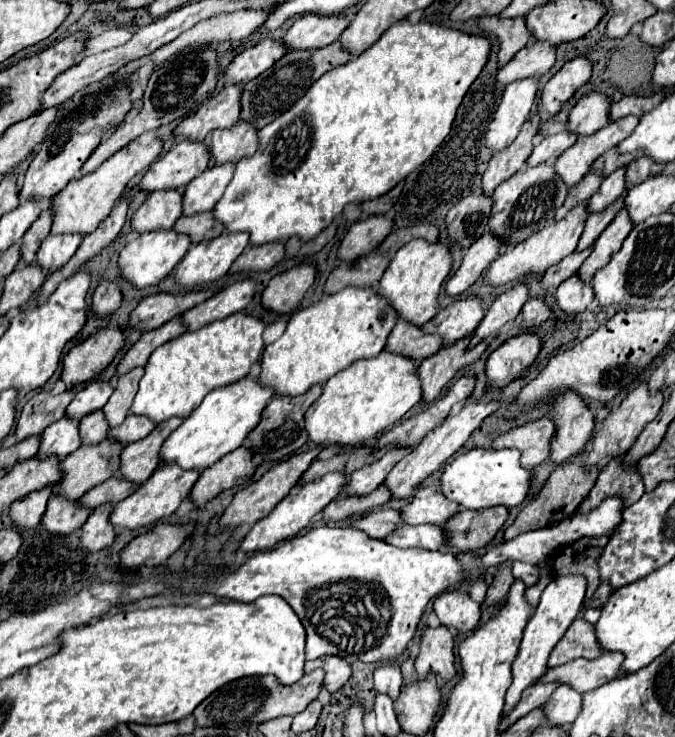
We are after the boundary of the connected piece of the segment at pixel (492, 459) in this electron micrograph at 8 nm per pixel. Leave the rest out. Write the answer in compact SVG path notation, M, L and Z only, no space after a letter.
M472 449L448 461L442 473L442 493L460 503L464 509L484 509L494 505L506 505L508 509L526 501L532 487L532 471L520 465L518 449Z

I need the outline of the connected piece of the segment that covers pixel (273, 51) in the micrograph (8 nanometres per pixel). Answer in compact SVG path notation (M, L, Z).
M264 39L258 45L244 49L226 69L224 79L234 79L234 85L248 83L256 79L260 73L270 69L282 55L286 53L286 47L278 41Z

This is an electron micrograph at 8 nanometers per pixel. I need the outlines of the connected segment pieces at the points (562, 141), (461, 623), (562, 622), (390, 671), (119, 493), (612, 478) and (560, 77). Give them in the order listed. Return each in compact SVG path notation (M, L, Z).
M562 131L562 133L546 137L540 145L534 147L532 155L526 161L526 167L536 167L540 163L556 161L572 143L576 143L576 137L572 133L568 133L568 131Z
M446 591L434 599L434 613L440 623L454 633L470 633L478 627L480 605L468 593Z
M562 575L562 577L556 577L548 583L548 587L544 589L544 593L540 597L540 605L536 607L534 615L530 617L530 621L524 629L524 637L522 637L516 661L512 663L514 681L512 681L512 685L508 687L508 693L506 693L504 713L510 713L516 707L516 701L520 701L522 691L526 687L534 685L540 677L544 677L544 673L548 671L548 657L550 657L552 649L556 647L556 643L564 637L570 623L580 613L584 593L586 593L586 579L580 577L580 575Z
M386 665L386 667L378 667L374 671L374 685L378 693L388 695L392 701L396 701L396 697L402 691L402 673L398 665Z
M110 477L108 481L104 481L104 483L96 485L94 489L90 489L82 499L78 499L78 505L86 507L86 509L94 509L94 507L104 505L104 503L116 505L122 499L126 499L130 493L134 493L136 489L138 489L138 485L134 485L130 481Z
M614 459L606 463L596 479L596 485L592 487L590 495L580 505L580 513L590 513L604 501L604 497L620 497L624 501L624 509L630 503L636 503L640 495L644 493L644 483L636 471L636 467L624 469L622 459Z
M576 57L568 61L542 89L538 115L556 115L562 105L576 93L578 87L582 87L592 75L592 63L584 57Z

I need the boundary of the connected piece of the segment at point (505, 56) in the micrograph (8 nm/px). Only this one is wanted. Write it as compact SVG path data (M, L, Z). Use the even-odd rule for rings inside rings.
M480 17L478 27L484 37L498 41L498 67L506 65L528 41L530 33L526 29L524 17L500 19L500 17Z

